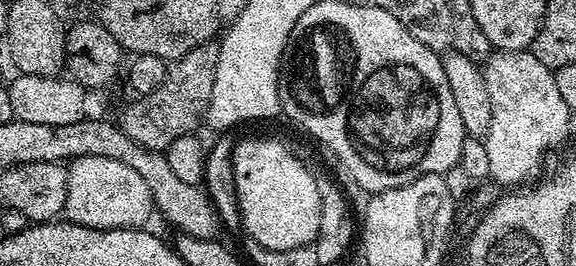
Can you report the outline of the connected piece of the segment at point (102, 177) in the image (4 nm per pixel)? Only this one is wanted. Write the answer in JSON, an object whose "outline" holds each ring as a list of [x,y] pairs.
{"outline":[[[111,157],[75,158],[67,165],[68,192],[63,210],[65,219],[90,230],[141,229],[153,215],[153,202],[148,184],[134,168]]]}

